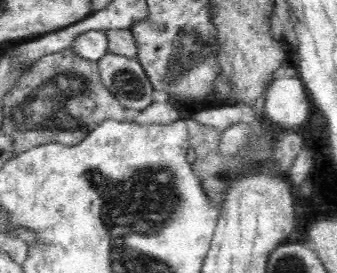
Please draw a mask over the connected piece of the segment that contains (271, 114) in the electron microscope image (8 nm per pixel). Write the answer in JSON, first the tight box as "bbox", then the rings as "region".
{"bbox":[261,76,311,131],"region":[[[298,76],[274,80],[261,111],[265,118],[289,131],[310,118],[311,100]]]}

